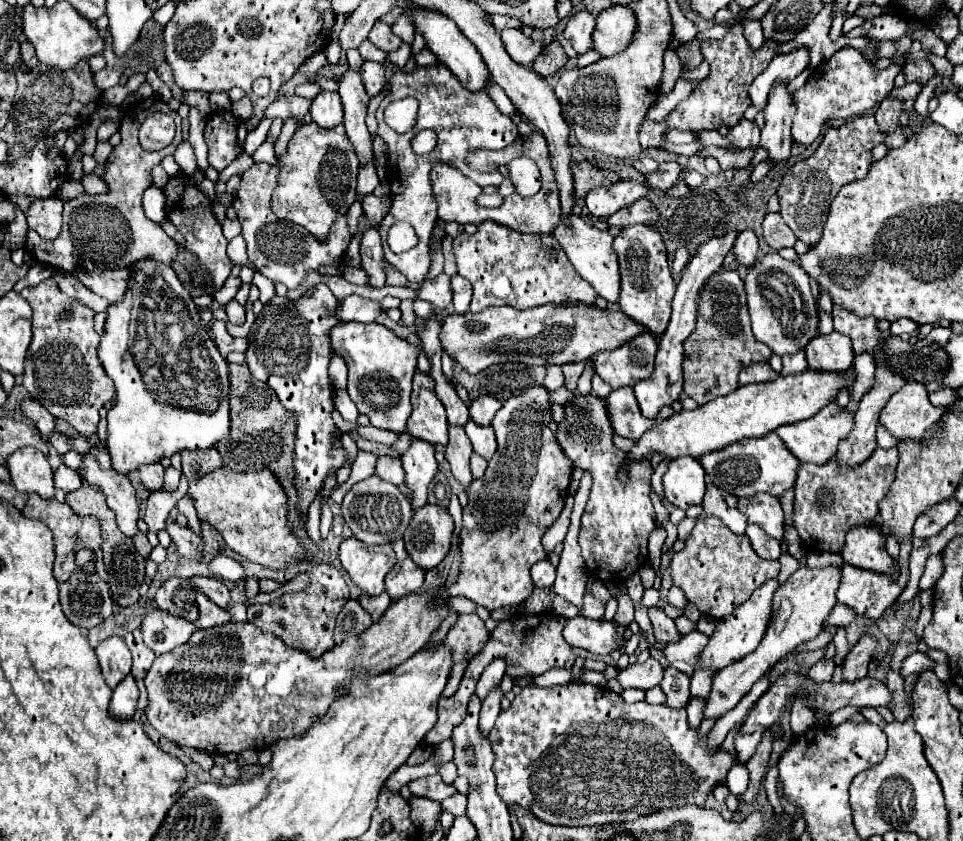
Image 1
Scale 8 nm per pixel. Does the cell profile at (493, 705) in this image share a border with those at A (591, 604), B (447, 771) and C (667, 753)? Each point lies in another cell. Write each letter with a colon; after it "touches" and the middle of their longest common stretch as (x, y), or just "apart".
A: apart
B: apart
C: touches (494, 722)

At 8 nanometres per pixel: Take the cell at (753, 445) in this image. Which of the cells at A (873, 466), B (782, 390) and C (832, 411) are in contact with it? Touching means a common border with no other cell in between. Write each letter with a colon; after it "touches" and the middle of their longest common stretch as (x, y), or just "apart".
A: touches (796, 475)
B: touches (736, 442)
C: touches (787, 447)

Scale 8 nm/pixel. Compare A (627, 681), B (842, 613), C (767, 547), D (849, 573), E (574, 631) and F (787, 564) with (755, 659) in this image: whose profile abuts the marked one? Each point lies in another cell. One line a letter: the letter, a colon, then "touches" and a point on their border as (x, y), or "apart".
A: apart
B: touches (830, 612)
C: apart
D: touches (837, 587)
E: apart
F: touches (789, 575)

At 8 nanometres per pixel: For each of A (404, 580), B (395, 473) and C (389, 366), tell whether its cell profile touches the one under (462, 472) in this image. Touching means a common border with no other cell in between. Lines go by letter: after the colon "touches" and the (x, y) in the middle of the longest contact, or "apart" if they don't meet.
A: apart
B: apart
C: apart

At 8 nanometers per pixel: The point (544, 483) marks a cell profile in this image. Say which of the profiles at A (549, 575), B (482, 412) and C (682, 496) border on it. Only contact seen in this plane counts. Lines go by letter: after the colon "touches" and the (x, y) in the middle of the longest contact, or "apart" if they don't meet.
A: touches (530, 568)
B: touches (494, 415)
C: apart

